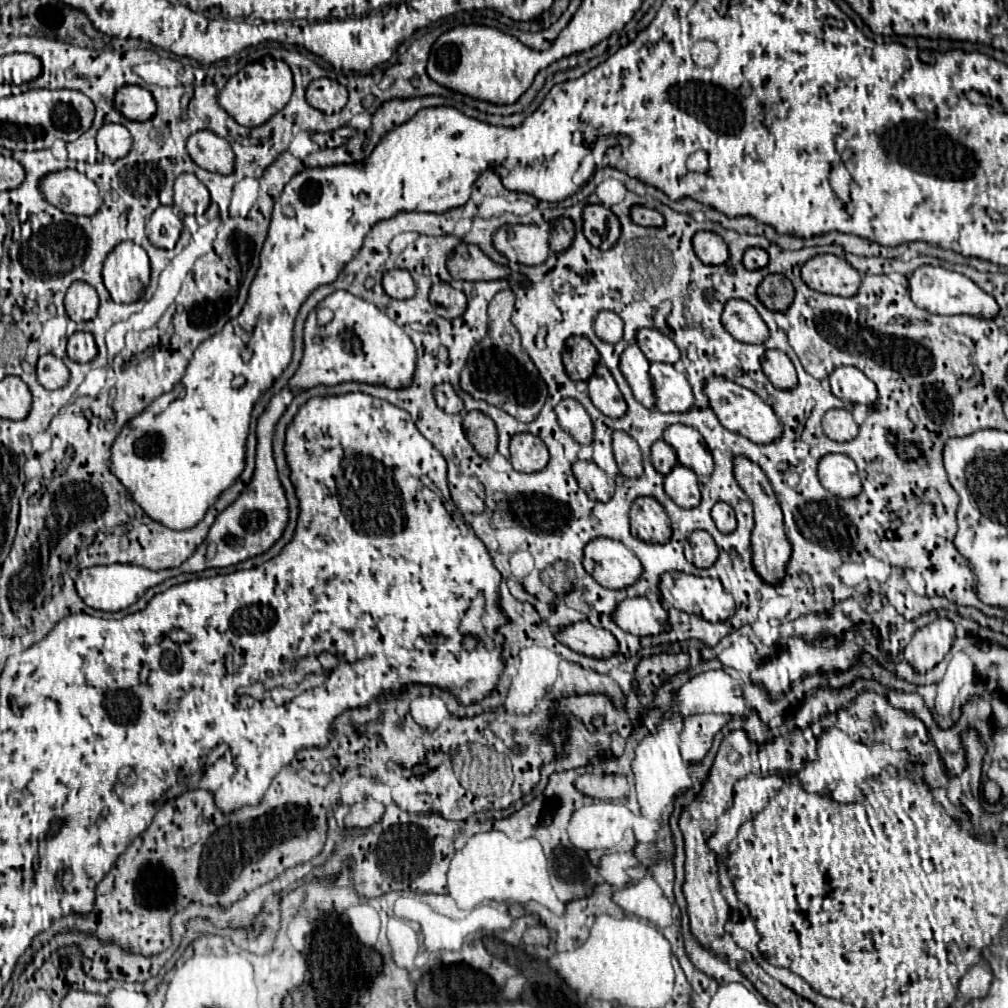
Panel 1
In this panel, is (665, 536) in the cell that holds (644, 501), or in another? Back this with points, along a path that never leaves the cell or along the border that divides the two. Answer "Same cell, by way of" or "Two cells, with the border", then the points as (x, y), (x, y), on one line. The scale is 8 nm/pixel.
Same cell, by way of (661, 527)

